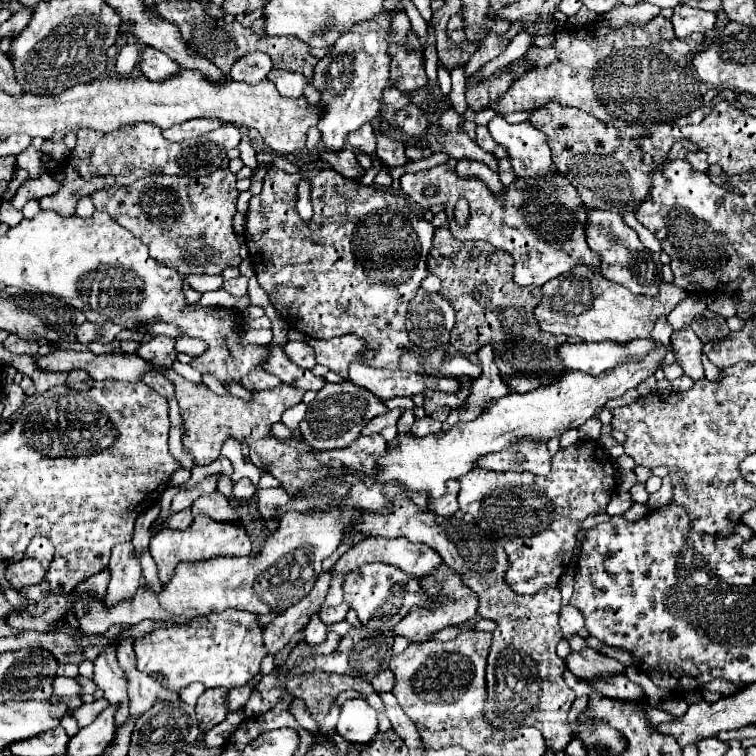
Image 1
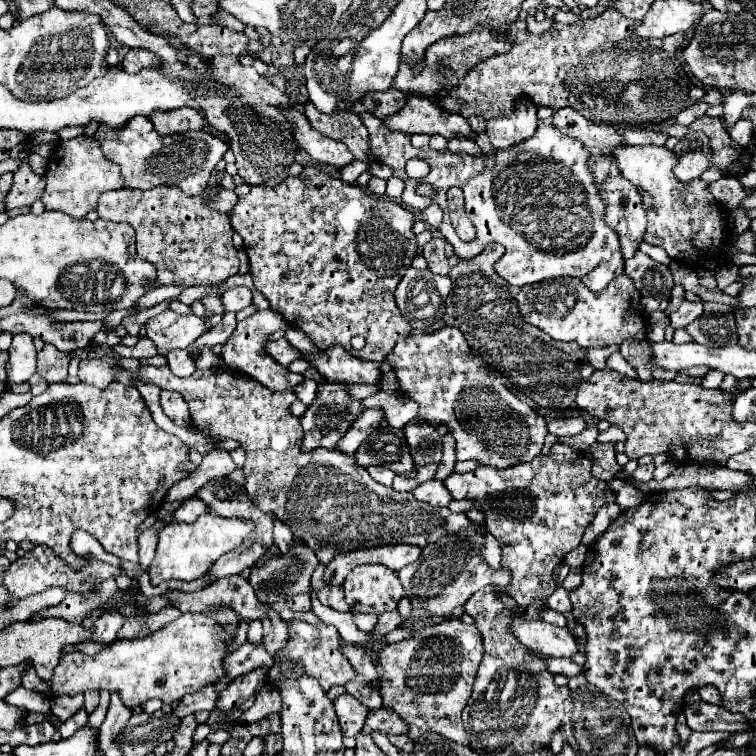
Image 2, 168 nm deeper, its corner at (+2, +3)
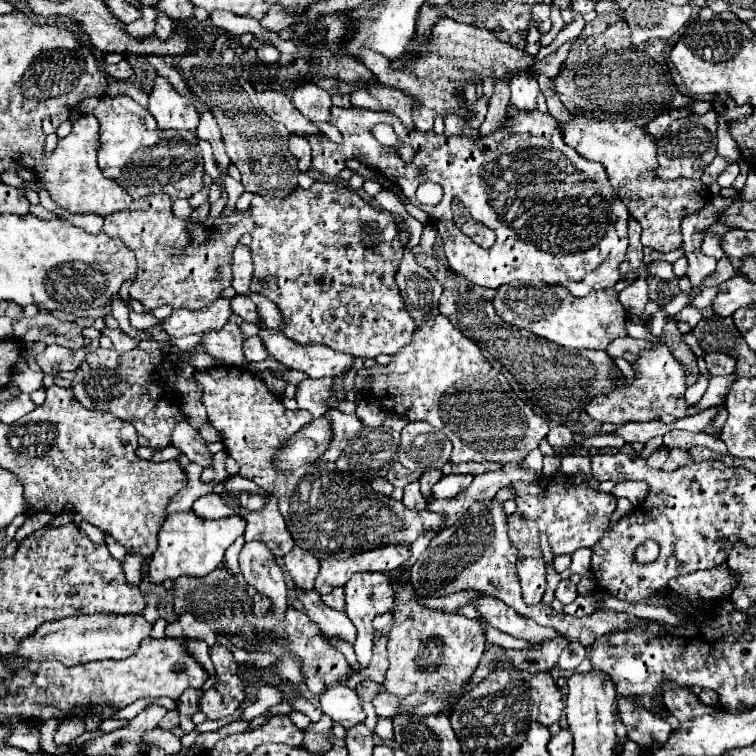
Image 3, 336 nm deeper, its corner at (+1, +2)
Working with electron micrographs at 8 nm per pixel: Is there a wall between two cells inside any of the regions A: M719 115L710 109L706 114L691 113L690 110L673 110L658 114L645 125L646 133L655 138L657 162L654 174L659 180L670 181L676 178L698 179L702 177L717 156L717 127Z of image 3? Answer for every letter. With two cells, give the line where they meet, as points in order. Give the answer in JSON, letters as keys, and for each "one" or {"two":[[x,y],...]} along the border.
{"A":{"two":[[691,113],[673,120],[668,128],[655,139]]}}

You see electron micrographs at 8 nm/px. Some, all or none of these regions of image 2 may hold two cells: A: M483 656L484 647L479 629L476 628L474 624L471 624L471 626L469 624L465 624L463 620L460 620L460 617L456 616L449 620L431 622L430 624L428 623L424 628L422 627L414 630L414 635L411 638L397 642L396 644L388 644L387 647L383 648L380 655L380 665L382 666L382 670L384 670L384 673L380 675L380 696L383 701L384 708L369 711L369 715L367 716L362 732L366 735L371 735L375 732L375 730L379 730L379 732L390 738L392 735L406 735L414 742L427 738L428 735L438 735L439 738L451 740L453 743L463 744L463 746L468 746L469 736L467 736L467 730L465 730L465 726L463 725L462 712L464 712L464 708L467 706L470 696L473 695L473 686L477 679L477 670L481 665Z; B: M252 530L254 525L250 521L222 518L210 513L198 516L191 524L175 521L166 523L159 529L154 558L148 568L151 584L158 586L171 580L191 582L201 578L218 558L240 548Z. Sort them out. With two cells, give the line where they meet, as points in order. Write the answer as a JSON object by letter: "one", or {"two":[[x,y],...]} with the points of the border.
{"A":{"two":[[384,708],[392,709],[404,722],[407,728],[406,735]]},"B":"one"}

